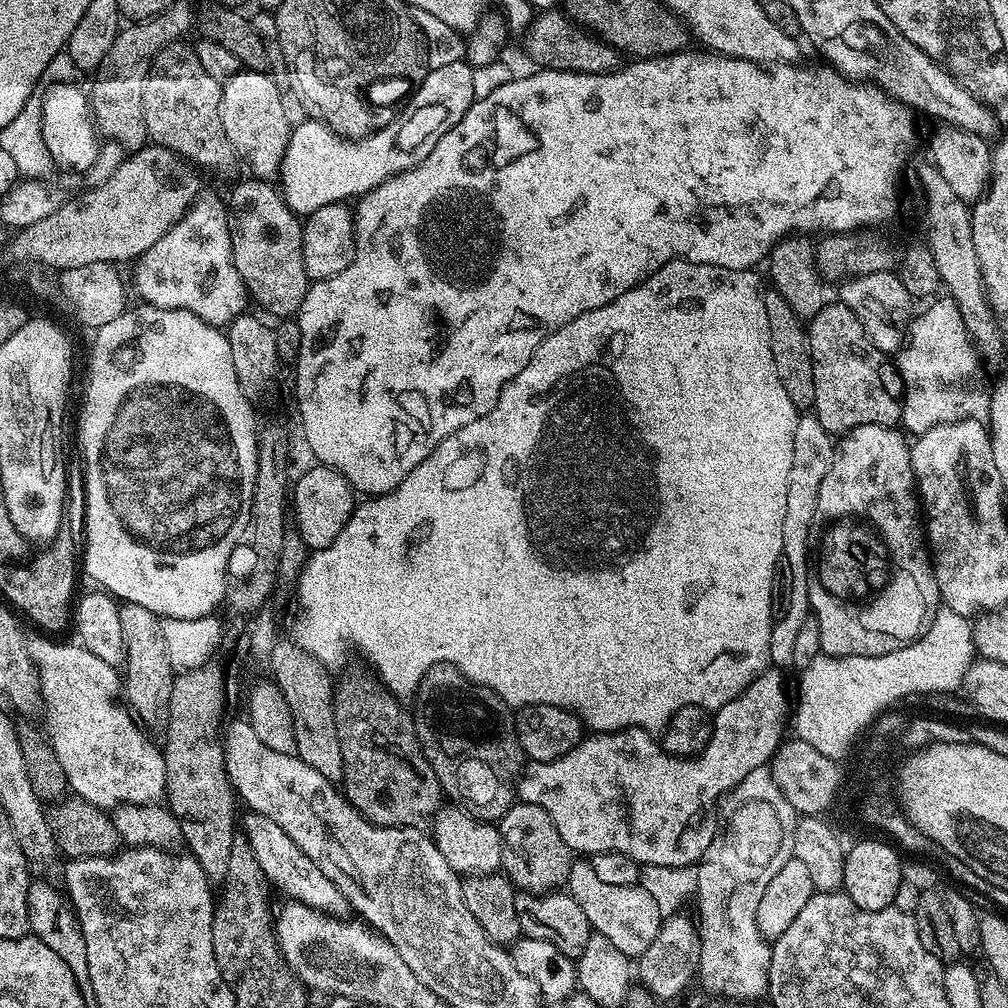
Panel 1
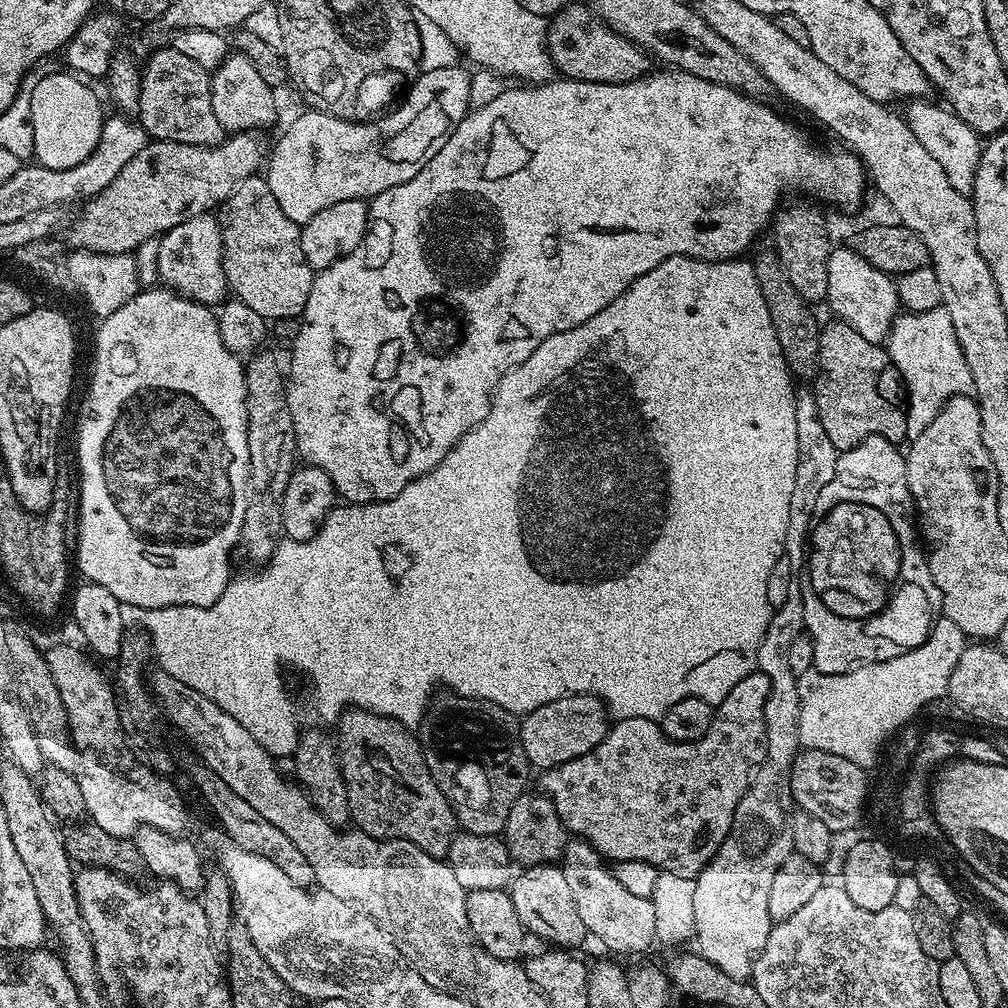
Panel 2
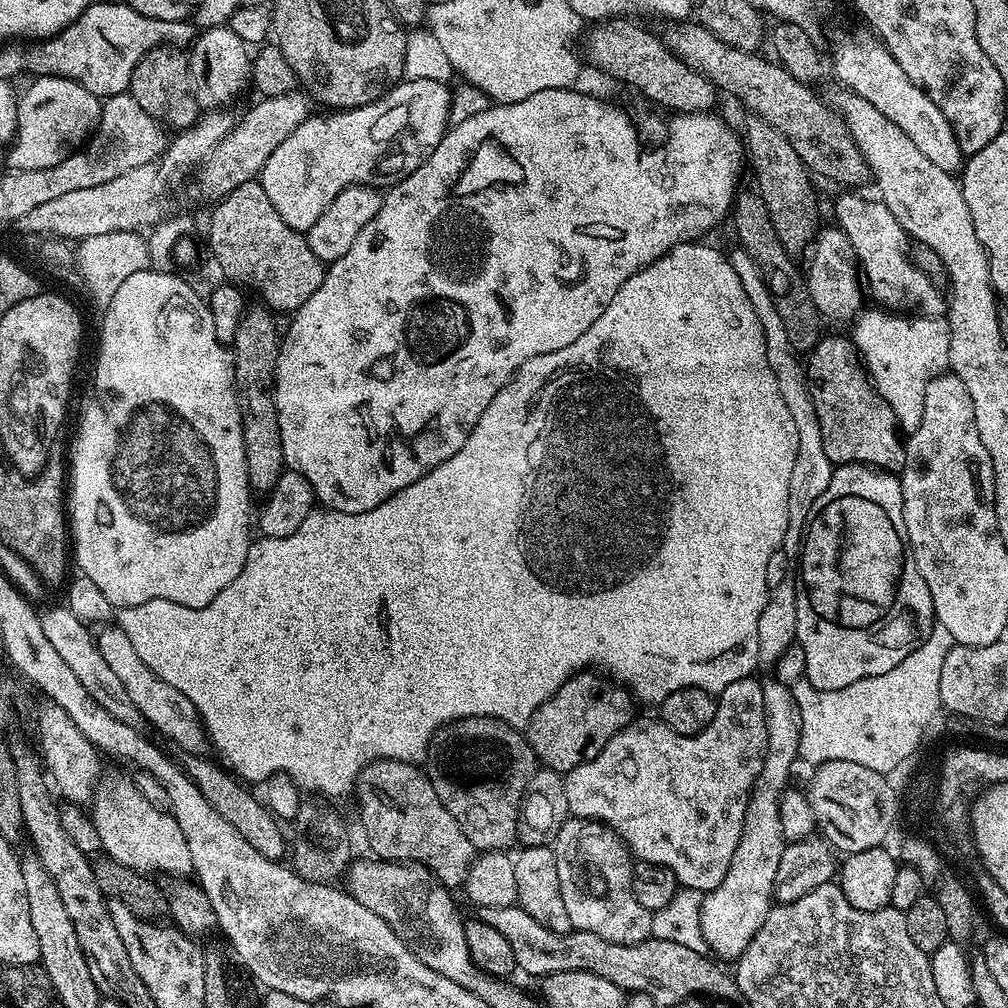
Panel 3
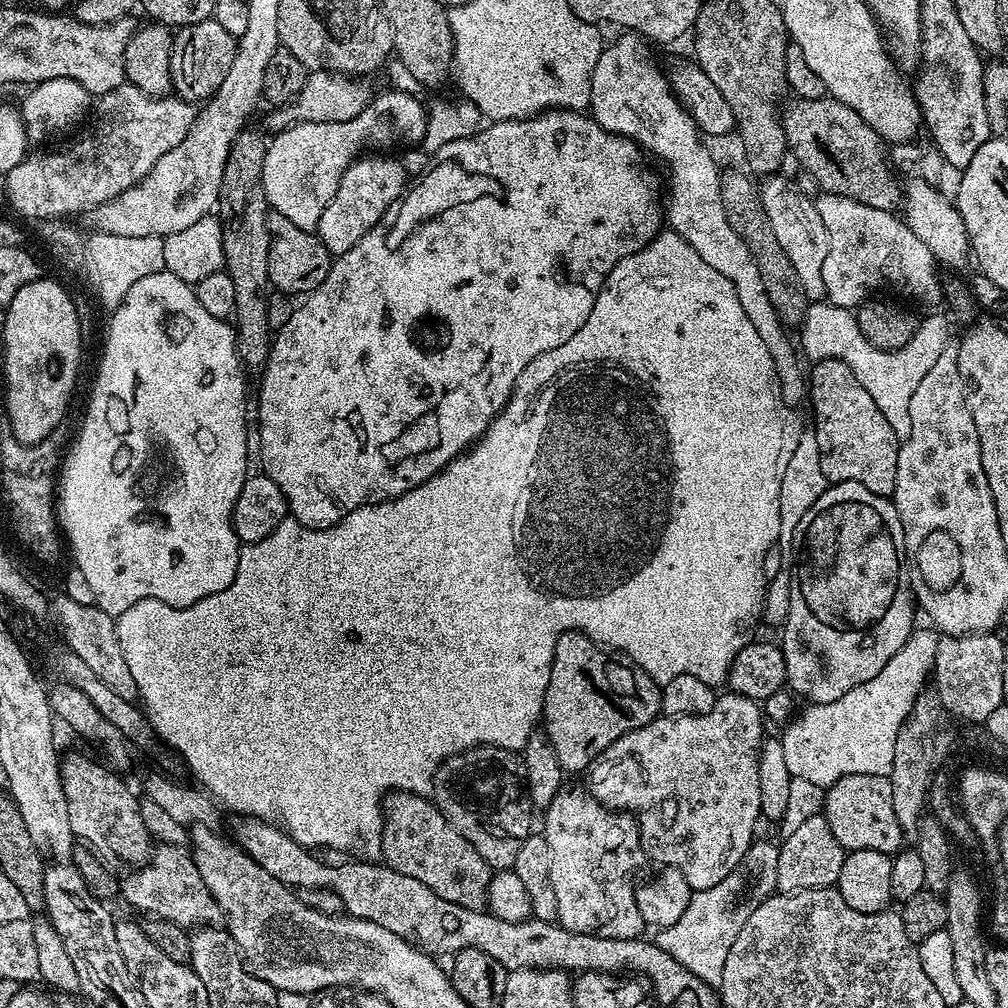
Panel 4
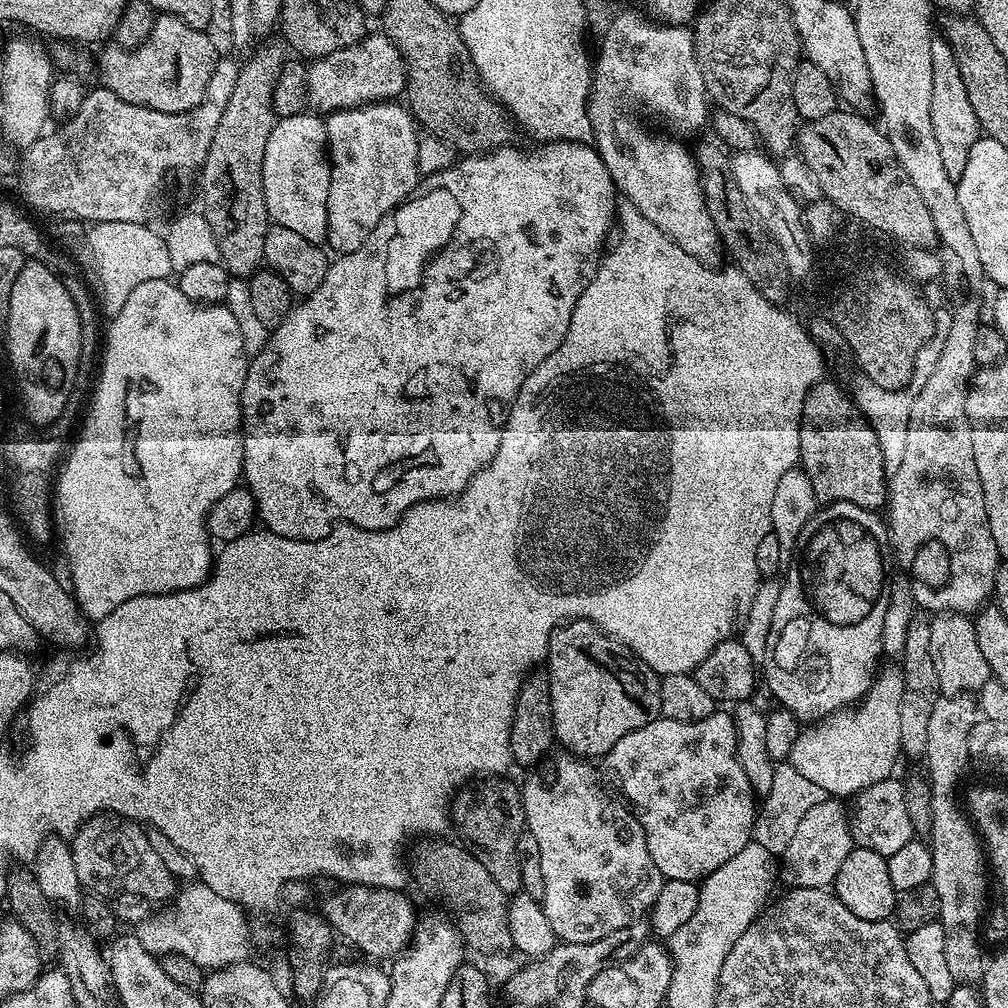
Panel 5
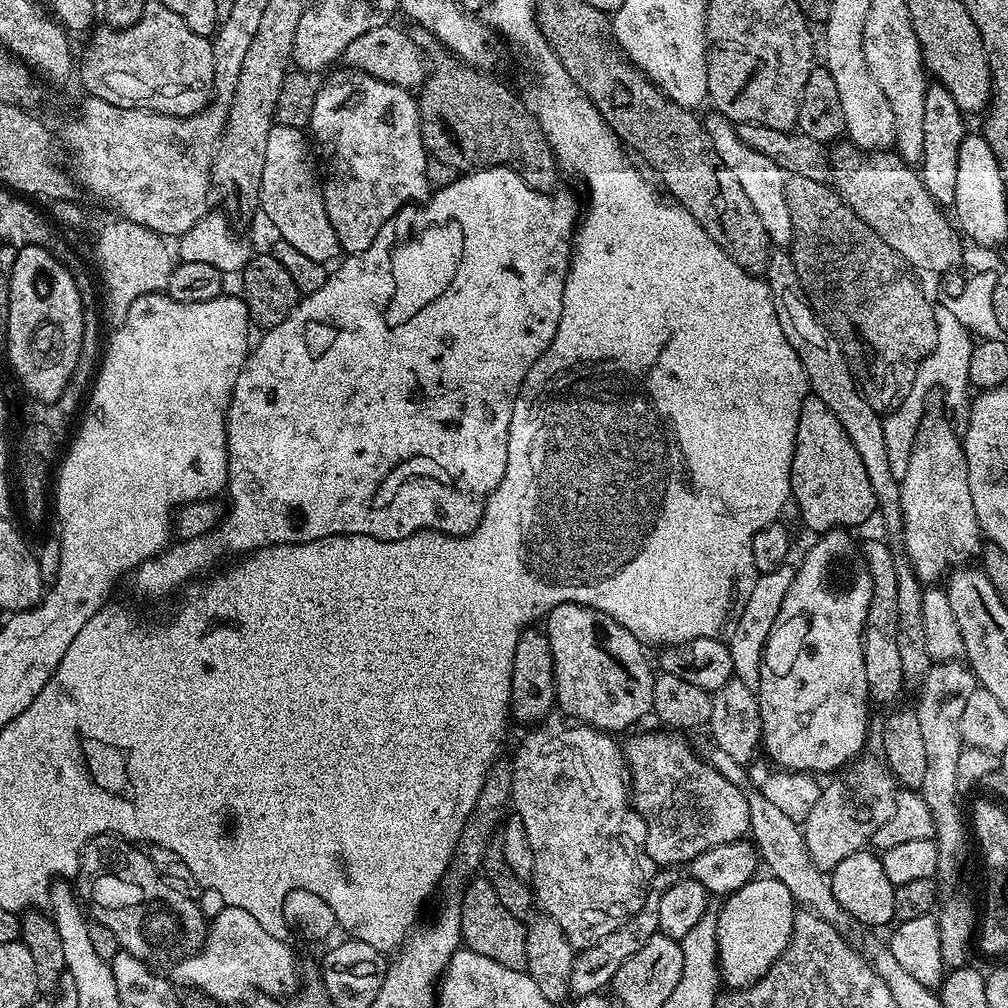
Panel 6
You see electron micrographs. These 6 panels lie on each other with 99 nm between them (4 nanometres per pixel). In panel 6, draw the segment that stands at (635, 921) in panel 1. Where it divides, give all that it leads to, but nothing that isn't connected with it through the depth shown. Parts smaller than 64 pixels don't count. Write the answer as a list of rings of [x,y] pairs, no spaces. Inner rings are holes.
[[[560,714],[549,715],[547,720],[541,720],[524,736],[524,741],[520,744],[520,749],[516,752],[516,757],[510,760],[512,770],[512,802],[511,807],[515,815],[520,817],[521,822],[526,826],[526,838],[530,838],[530,850],[534,854],[534,870],[530,887],[535,899],[540,904],[543,911],[553,920],[562,926],[566,938],[572,944],[573,949],[583,950],[589,948],[591,944],[597,944],[606,934],[614,934],[618,926],[622,926],[638,910],[642,910],[644,899],[649,888],[652,887],[652,877],[654,875],[654,865],[650,854],[646,850],[646,838],[648,837],[648,827],[646,822],[638,813],[636,805],[632,803],[630,795],[630,777],[628,774],[628,761],[624,759],[623,747],[615,744],[613,737],[607,732],[600,732],[597,728],[592,728],[588,724],[582,724],[574,720],[565,718]]]

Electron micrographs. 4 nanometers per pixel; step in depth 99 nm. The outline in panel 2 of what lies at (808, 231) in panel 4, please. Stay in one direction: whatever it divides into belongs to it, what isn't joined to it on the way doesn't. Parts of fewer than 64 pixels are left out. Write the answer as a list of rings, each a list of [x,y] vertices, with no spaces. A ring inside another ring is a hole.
[[[836,246],[828,253],[828,265],[826,266],[826,301],[836,311],[835,315],[845,324],[851,324],[866,342],[874,342],[883,345],[888,339],[888,331],[892,328],[892,322],[901,311],[897,281],[891,275],[866,262],[856,253],[855,247]]]

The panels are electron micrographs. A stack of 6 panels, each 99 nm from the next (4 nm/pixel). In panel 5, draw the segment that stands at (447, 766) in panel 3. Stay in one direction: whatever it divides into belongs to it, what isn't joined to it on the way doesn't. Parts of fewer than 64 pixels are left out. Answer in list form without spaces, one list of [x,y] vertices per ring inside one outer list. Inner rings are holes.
[[[484,778],[475,786],[461,788],[450,805],[450,820],[454,828],[456,824],[460,831],[459,839],[468,851],[476,855],[486,870],[490,870],[490,878],[494,878],[498,890],[515,894],[522,888],[520,838],[526,832],[524,797],[517,785],[515,788],[510,781],[504,779],[508,778]]]

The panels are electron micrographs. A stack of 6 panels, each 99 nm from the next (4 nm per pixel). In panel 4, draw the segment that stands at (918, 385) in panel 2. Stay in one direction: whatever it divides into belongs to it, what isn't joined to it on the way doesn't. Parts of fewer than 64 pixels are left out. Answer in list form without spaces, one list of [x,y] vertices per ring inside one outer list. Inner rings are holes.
[[[812,302],[809,303],[808,309],[810,310],[810,314],[805,314],[804,316],[810,316],[810,318],[812,318],[812,320],[810,320],[810,324],[812,324],[812,336],[816,336],[816,338],[824,338],[824,334],[832,334],[832,338],[846,338],[846,348],[808,348],[803,352],[803,355],[812,362],[817,360],[844,360],[846,366],[850,366],[854,378],[858,378],[858,382],[862,382],[862,390],[866,390],[866,394],[870,394],[870,398],[874,398],[874,406],[878,406],[878,410],[882,410],[882,418],[886,418],[886,422],[890,422],[890,430],[894,430],[894,434],[901,438],[908,436],[910,434],[910,398],[914,398],[914,390],[918,390],[918,382],[922,382],[922,377],[930,371],[930,366],[934,366],[934,362],[938,362],[938,354],[942,354],[949,347],[947,318],[944,316],[928,316],[925,320],[921,319],[916,325],[916,333],[912,335],[910,342],[906,342],[904,348],[885,350],[883,348],[874,347],[873,344],[865,338],[856,322],[853,309],[836,308],[835,305],[829,302]]]

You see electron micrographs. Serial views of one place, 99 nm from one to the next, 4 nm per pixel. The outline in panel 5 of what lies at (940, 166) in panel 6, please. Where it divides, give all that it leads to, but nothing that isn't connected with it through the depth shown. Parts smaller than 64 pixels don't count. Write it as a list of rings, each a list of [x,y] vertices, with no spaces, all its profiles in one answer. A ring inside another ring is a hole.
[[[943,38],[933,39],[932,42],[932,77],[934,90],[930,102],[930,122],[934,126],[934,138],[938,141],[942,167],[952,180],[958,181],[962,178],[962,170],[966,170],[970,146],[974,146],[974,142],[980,139],[982,133],[978,114],[974,114],[974,106],[970,106],[966,82],[962,82],[962,74],[958,70],[952,47]]]

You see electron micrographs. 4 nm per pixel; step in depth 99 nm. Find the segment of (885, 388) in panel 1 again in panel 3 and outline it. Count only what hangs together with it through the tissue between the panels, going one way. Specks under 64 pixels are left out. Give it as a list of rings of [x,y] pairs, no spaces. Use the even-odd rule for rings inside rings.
[[[821,335],[820,341],[807,353],[806,371],[812,386],[818,426],[822,430],[822,447],[833,466],[867,464],[899,473],[904,466],[906,440],[896,420],[896,409],[878,391],[851,339],[847,335]]]

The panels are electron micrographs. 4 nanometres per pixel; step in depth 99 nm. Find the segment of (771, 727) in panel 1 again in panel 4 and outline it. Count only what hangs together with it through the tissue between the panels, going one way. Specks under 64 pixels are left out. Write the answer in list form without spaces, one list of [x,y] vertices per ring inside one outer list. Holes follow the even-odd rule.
[[[731,690],[725,691],[725,693],[725,696],[724,693],[717,695],[714,710],[710,710],[710,714],[673,717],[661,715],[654,722],[650,722],[638,730],[630,730],[626,734],[622,734],[622,738],[618,738],[618,742],[611,744],[586,769],[586,777],[588,776],[587,791],[599,804],[635,816],[636,822],[640,826],[640,842],[644,845],[647,859],[649,861],[657,860],[657,865],[665,868],[682,870],[682,878],[686,878],[686,882],[690,882],[693,890],[698,892],[706,890],[710,886],[718,886],[718,882],[722,882],[722,878],[726,878],[731,872],[737,871],[741,867],[740,863],[745,863],[748,852],[754,843],[752,835],[756,832],[756,823],[761,823],[762,820],[760,815],[760,779],[758,778],[758,770],[760,769],[760,746],[766,739],[766,733],[764,733],[766,717],[757,701]]]

